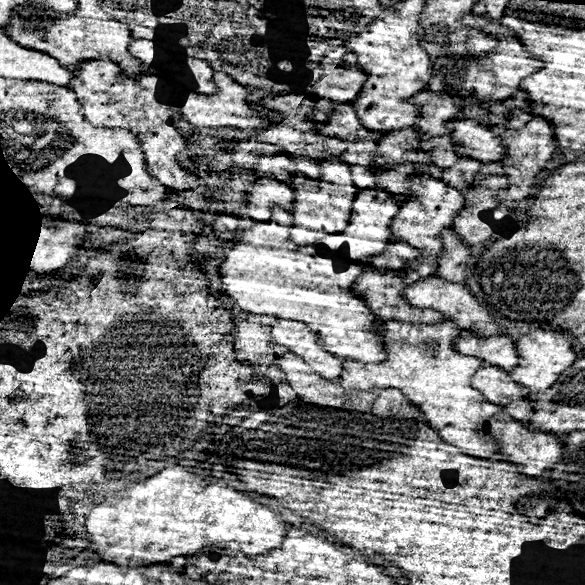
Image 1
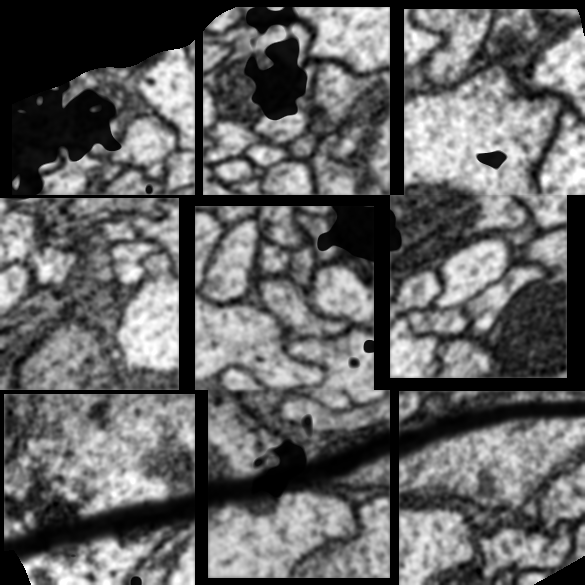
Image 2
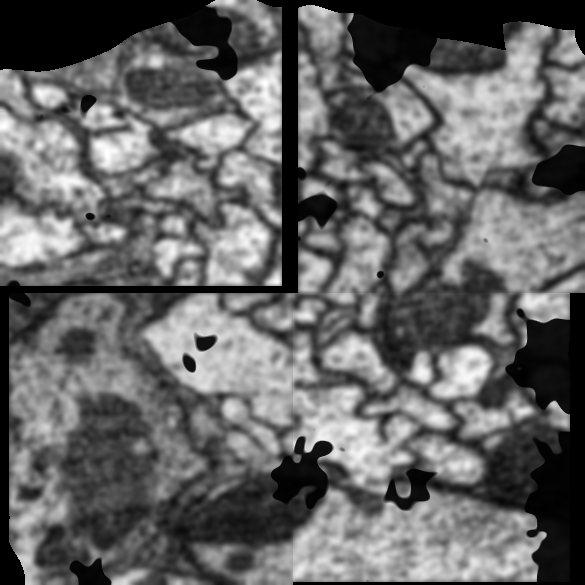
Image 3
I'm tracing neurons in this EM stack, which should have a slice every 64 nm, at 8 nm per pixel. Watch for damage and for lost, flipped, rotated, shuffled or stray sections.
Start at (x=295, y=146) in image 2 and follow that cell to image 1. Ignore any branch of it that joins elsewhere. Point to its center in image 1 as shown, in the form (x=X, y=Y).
(x=461, y=175)

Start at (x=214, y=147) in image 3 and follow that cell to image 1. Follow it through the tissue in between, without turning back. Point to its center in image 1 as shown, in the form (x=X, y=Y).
(x=331, y=86)

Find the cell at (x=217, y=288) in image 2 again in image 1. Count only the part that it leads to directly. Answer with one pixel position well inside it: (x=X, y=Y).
(x=368, y=233)

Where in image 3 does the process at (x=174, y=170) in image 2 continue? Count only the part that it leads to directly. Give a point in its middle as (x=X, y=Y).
(x=242, y=171)

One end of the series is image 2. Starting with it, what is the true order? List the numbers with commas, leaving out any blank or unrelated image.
2, 3, 1

